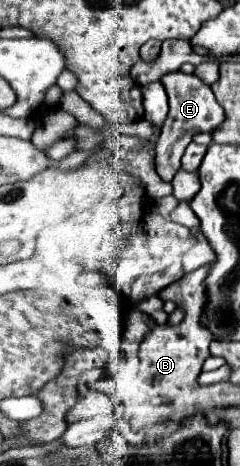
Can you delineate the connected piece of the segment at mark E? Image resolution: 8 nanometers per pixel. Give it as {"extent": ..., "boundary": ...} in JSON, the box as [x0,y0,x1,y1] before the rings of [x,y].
{"extent":[155,73,223,181],"boundary":[[[167,73],[161,77],[161,83],[165,85],[167,97],[169,97],[169,115],[163,123],[163,129],[157,137],[157,155],[155,155],[155,163],[157,163],[157,173],[161,175],[163,181],[171,181],[173,175],[181,169],[181,155],[185,151],[185,147],[191,143],[195,133],[205,133],[205,131],[215,131],[221,123],[223,123],[223,107],[217,105],[215,95],[211,91],[209,85],[205,85],[201,79],[193,77],[193,75],[185,75],[185,73]]]}

